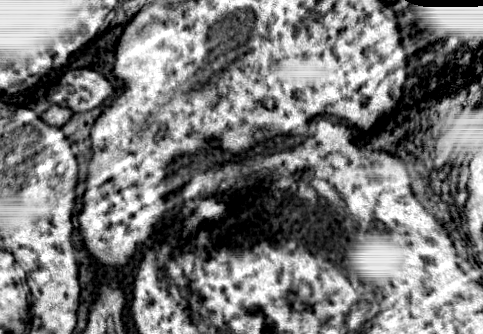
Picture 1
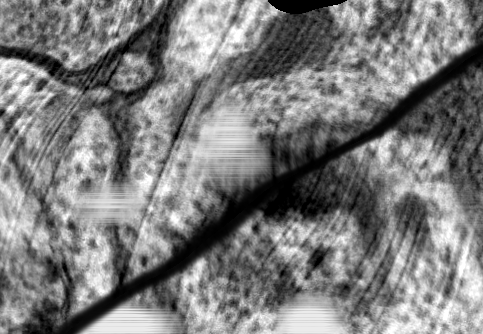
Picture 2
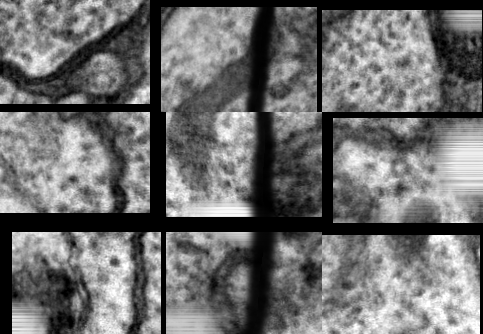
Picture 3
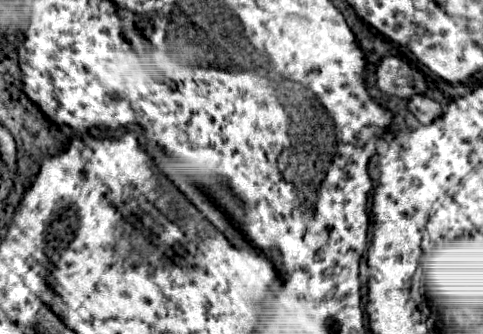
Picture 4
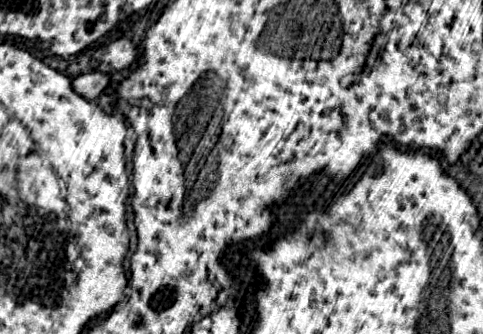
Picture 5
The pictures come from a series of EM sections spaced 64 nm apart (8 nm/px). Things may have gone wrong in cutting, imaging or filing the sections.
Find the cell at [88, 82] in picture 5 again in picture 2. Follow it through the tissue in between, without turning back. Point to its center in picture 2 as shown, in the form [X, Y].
[100, 95]

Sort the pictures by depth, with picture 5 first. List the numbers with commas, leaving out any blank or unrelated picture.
5, 4, 3, 2, 1

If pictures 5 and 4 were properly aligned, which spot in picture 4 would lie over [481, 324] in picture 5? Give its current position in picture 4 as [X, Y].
[2, 314]

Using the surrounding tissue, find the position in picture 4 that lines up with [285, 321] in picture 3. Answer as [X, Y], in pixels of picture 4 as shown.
[173, 305]

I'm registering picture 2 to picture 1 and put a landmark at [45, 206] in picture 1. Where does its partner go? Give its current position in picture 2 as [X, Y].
[92, 174]

